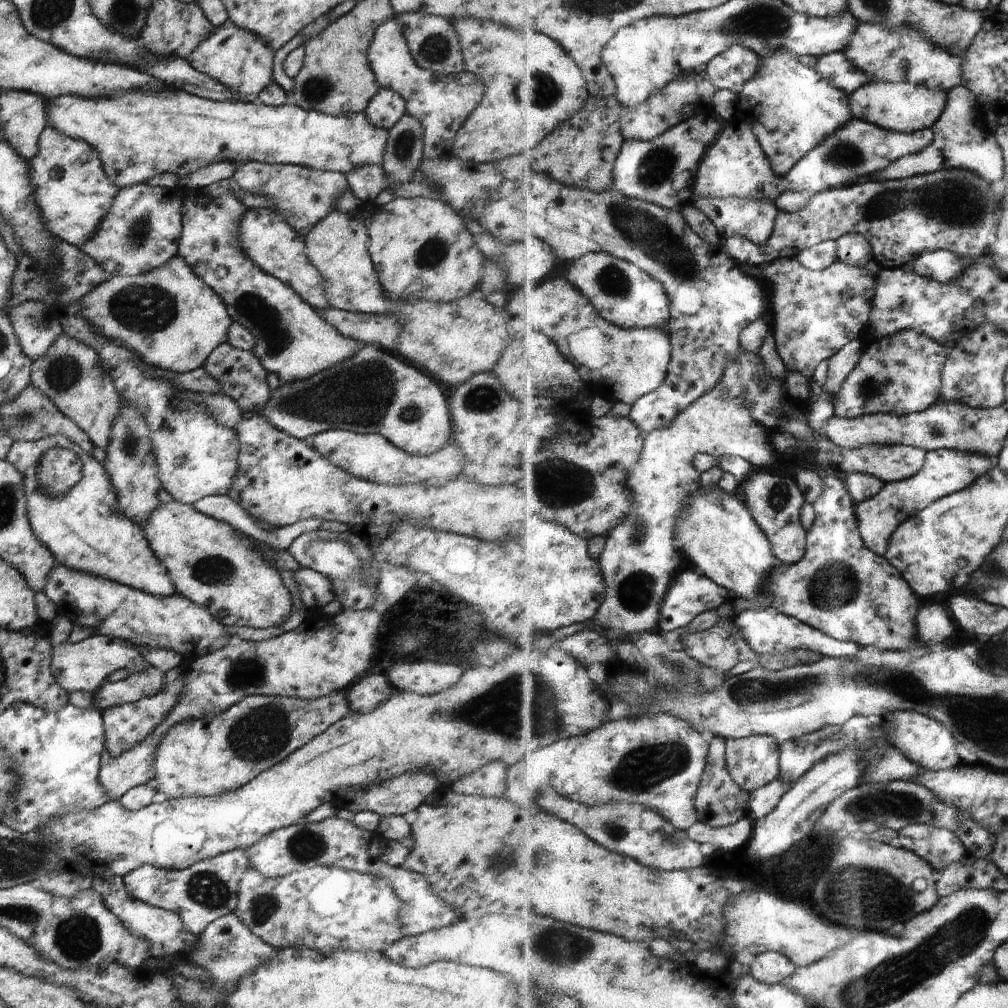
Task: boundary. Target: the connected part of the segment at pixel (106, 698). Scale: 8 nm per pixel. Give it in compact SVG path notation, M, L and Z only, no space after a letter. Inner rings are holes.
M150 667L146 672L136 672L115 683L104 683L94 693L94 706L99 711L135 703L164 690L164 672Z

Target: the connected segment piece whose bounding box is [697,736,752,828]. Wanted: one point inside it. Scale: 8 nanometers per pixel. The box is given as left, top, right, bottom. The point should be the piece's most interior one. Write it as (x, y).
(722, 801)

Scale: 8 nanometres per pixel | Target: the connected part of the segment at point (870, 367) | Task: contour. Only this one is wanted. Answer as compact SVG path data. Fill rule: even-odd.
M906 330L868 342L858 368L850 374L836 398L836 414L855 419L870 414L896 414L906 418L934 406L943 398L943 372L948 348L926 332Z

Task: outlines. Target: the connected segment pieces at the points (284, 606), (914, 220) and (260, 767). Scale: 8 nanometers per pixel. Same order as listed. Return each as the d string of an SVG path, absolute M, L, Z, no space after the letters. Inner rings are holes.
M172 501L158 505L151 519L146 520L143 532L154 556L169 572L176 592L204 607L219 623L262 630L270 626L282 626L289 619L294 604L280 573L260 556L254 539L237 532L230 524L199 513L193 505Z
M940 170L907 179L873 180L828 189L816 193L808 208L798 212L780 211L777 224L767 244L760 246L744 236L724 239L724 248L739 263L772 263L779 258L796 258L800 251L826 241L837 241L848 233L860 233L868 237L875 251L875 259L882 269L905 269L908 264L917 263L924 254L944 249L955 252L973 263L976 258L988 257L990 246L995 241L1004 212L1005 194L994 189L992 180L972 170Z
M346 691L322 698L301 699L274 695L246 696L218 716L187 720L168 730L154 758L156 776L148 782L167 798L218 796L242 788L258 774L280 764L292 752L320 736L351 712Z

